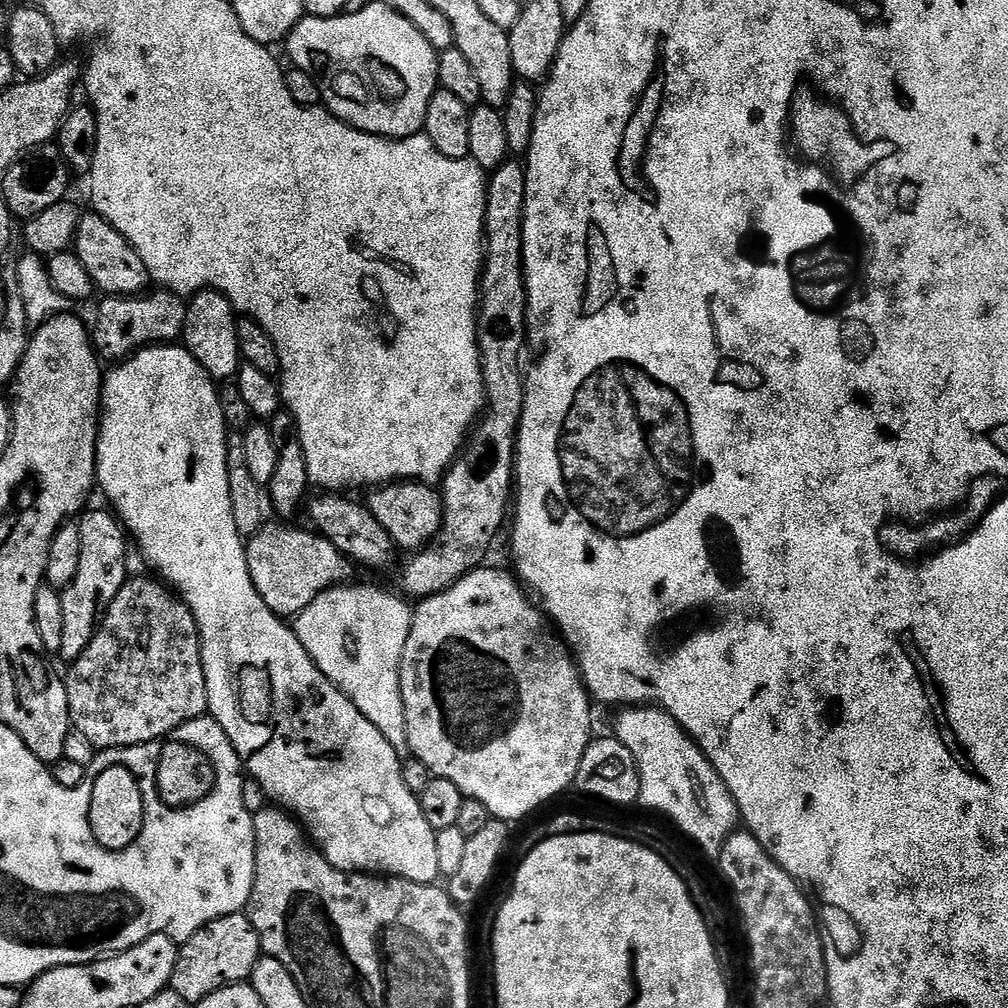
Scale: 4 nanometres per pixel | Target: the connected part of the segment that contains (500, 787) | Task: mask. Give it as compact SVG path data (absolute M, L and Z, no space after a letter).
M488 567L475 568L473 572L454 582L454 586L450 586L442 594L428 596L415 605L410 638L406 638L406 646L402 650L400 689L406 710L409 753L415 759L421 760L432 771L433 777L454 782L454 786L458 786L464 797L482 802L492 818L513 822L512 820L520 820L531 812L539 810L536 812L539 813L541 809L551 805L571 789L578 774L578 766L582 766L582 754L594 739L592 733L594 704L584 686L584 681L580 679L580 669L576 667L575 659L568 651L568 645L550 627L543 611L530 599L524 585L511 571L508 573L500 568Z

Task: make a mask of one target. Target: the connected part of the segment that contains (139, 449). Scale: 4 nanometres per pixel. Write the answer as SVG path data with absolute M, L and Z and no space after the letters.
M173 342L170 344L157 344L140 349L138 352L132 353L127 360L117 363L116 368L112 373L105 375L102 380L102 412L103 416L100 421L100 426L96 434L96 483L99 491L104 491L104 496L109 500L111 511L118 517L121 525L126 529L127 535L134 541L135 547L138 549L141 556L144 557L147 567L153 568L155 575L159 577L165 585L171 586L178 593L184 605L191 610L196 619L198 626L198 634L200 635L200 649L202 650L202 662L204 663L204 673L206 674L206 690L208 691L208 712L212 719L217 720L222 726L222 730L230 738L230 742L234 746L234 750L238 754L243 771L269 796L269 801L275 802L281 809L287 810L299 823L302 825L305 833L314 841L320 853L329 860L335 868L343 872L362 872L365 874L379 874L381 876L396 876L399 880L409 880L410 882L418 882L419 884L436 884L441 879L440 871L438 870L438 852L436 850L436 833L433 832L430 822L426 822L426 814L422 814L422 806L420 805L420 797L410 794L410 790L406 790L406 782L402 778L402 757L394 750L394 746L390 746L390 742L386 738L382 738L382 730L378 730L378 726L374 726L374 722L370 722L370 718L366 718L358 710L358 706L354 706L354 702L350 702L347 694L340 691L335 684L331 684L328 679L318 670L316 663L310 658L310 654L302 646L302 642L298 642L295 631L291 627L288 628L281 617L276 616L270 610L270 606L266 606L266 602L262 602L262 598L258 594L258 590L254 590L254 582L250 578L250 570L246 566L246 547L245 537L238 534L238 526L234 526L234 510L230 510L230 478L228 477L228 437L229 429L222 418L222 406L218 402L218 388L212 377L206 374L206 370L202 370L199 362L188 353L188 349L181 346L179 343Z

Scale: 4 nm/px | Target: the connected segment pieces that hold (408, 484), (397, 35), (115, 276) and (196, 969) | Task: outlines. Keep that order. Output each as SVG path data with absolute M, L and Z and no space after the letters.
M414 480L381 484L367 493L366 507L370 514L378 520L382 530L390 534L397 549L415 554L429 544L442 527L444 504L440 501L440 493L431 484L421 484Z
M374 2L370 6L366 6L366 10L358 10L358 14L341 14L334 18L314 18L305 15L304 19L298 21L294 30L288 35L286 47L288 47L288 56L292 59L291 63L295 67L306 70L306 74L310 74L310 78L314 78L314 82L318 82L323 107L342 122L349 124L351 128L357 128L389 140L405 140L408 136L418 136L423 133L426 122L426 106L430 106L430 98L438 90L438 62L436 61L438 54L434 50L434 46L430 46L430 42L426 42L426 38L422 38L422 34L418 34L418 30L414 30L414 26L410 26L410 22L406 18L402 18L402 14L398 14L392 9L391 3Z
M95 214L81 215L74 251L82 266L86 266L86 274L90 274L97 289L109 297L138 296L149 287L147 284L150 284L150 277L142 258L138 258L134 246L130 246L130 242L126 242L126 238L122 238L122 234L118 234L118 230L114 230L114 226L106 222L106 218Z
M244 912L206 922L206 926L198 929L189 940L183 941L179 949L170 988L182 994L189 1006L232 984L245 983L262 955L258 934Z

